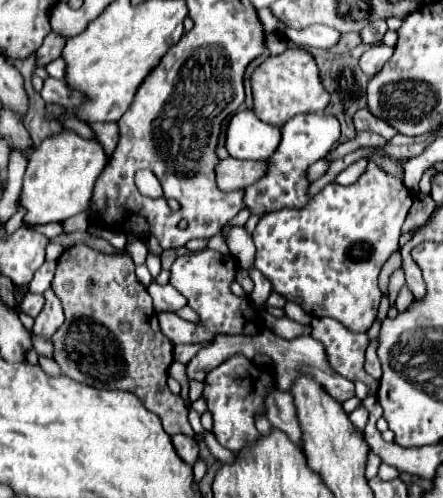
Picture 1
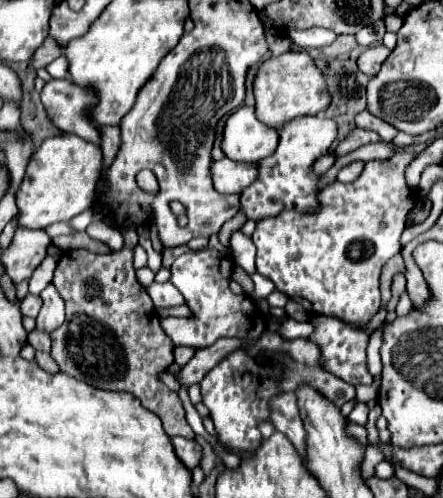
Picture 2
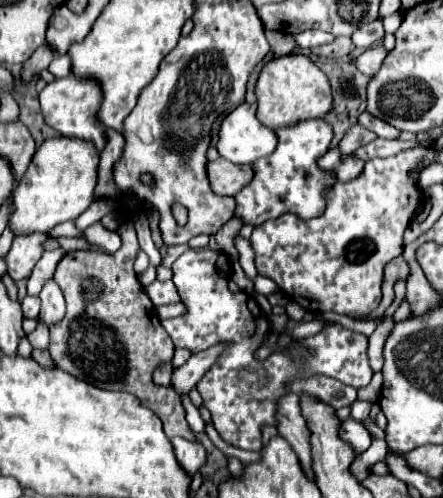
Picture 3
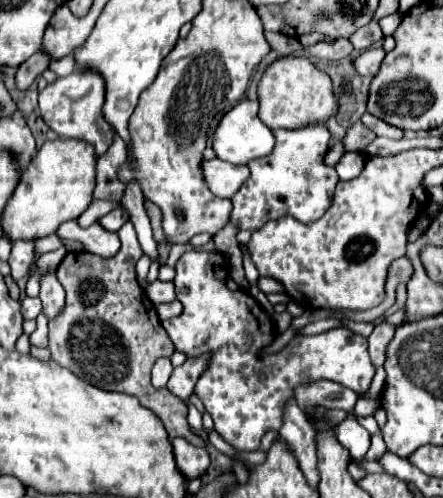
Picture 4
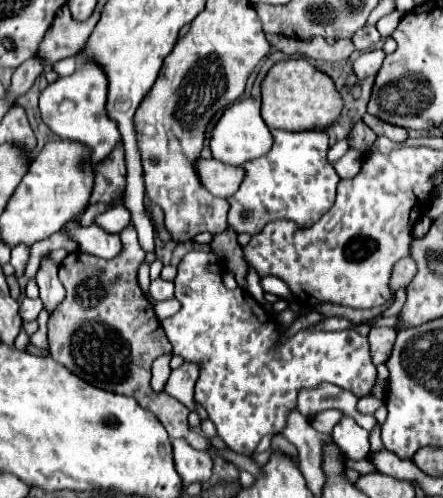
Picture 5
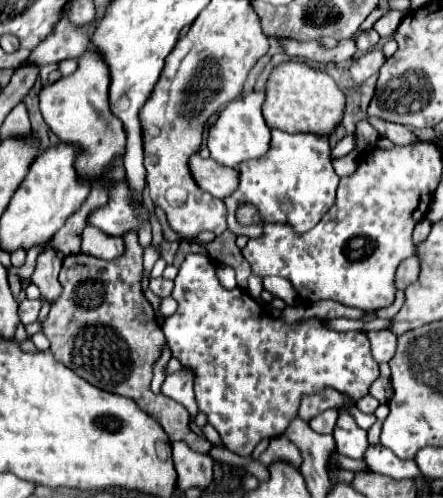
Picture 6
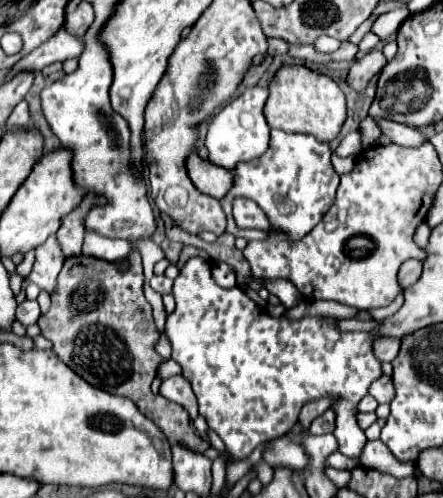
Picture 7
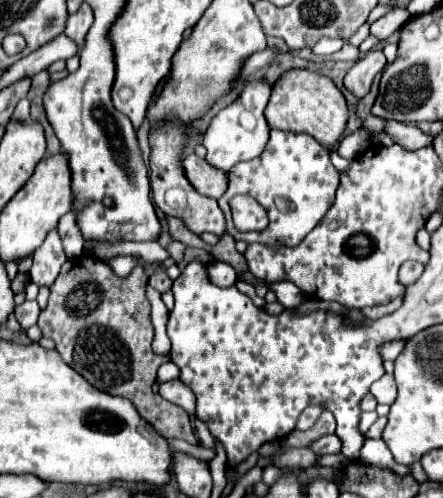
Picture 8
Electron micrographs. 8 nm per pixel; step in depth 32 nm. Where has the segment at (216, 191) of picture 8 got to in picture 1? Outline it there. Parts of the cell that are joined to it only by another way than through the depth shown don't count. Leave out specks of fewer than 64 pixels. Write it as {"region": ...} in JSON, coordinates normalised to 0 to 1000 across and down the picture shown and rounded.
{"region":[[[510,317],[488,337],[488,365],[492,378],[506,386],[560,378],[564,369],[582,365],[587,353],[605,345],[605,321],[533,321]]]}

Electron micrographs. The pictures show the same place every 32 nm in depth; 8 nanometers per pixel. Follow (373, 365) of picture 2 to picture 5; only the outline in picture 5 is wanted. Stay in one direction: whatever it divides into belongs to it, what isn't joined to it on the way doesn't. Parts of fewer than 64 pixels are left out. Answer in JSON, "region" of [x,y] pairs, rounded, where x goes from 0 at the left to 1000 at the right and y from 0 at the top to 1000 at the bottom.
{"region":[[[858,655],[858,659],[840,659],[831,671],[835,683],[835,711],[840,711],[840,727],[844,735],[858,735],[876,723],[876,707],[885,699],[885,683],[894,679],[894,663],[876,659],[876,655]]]}

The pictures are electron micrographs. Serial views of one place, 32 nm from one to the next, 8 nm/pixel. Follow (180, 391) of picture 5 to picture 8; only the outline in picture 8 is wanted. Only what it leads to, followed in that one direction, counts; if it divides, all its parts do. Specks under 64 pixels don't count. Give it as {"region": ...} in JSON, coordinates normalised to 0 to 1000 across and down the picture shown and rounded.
{"region":[[[379,763],[361,771],[361,795],[370,795],[379,807],[411,815],[433,839],[442,839],[442,795],[429,787],[429,779],[406,763]]]}

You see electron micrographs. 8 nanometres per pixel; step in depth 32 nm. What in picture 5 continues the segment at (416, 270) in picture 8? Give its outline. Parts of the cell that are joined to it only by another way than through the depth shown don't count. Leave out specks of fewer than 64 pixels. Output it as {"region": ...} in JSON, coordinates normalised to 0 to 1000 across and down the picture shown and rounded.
{"region":[[[907,518],[898,522],[898,530],[889,530],[889,542],[885,542],[885,558],[880,558],[880,582],[885,590],[903,578],[903,574],[921,574],[926,562],[935,558],[939,550],[939,530],[930,518]]]}

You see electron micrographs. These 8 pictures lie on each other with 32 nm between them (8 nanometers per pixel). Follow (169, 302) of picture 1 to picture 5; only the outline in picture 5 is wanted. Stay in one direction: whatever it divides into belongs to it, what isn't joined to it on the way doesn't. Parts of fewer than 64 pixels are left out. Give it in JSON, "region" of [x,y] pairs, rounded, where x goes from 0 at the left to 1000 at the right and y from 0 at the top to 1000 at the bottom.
{"region":[[[343,562],[339,566],[339,578],[334,578],[334,590],[348,606],[366,606],[366,602],[384,602],[393,598],[393,570],[388,566],[375,566],[375,562]]]}

